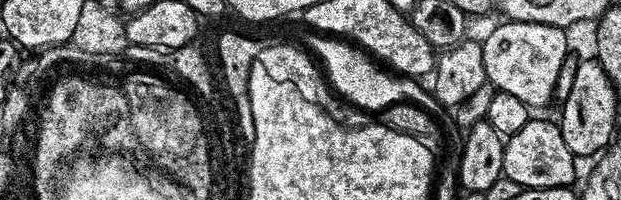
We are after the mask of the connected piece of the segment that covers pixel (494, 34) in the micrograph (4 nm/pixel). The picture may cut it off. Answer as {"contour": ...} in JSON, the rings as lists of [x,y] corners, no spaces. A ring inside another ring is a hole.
{"contour":[[[502,21],[481,40],[484,53],[484,69],[491,88],[512,93],[512,97],[524,101],[532,109],[546,107],[555,98],[554,89],[560,67],[568,54],[567,32],[560,27],[520,21]]]}

